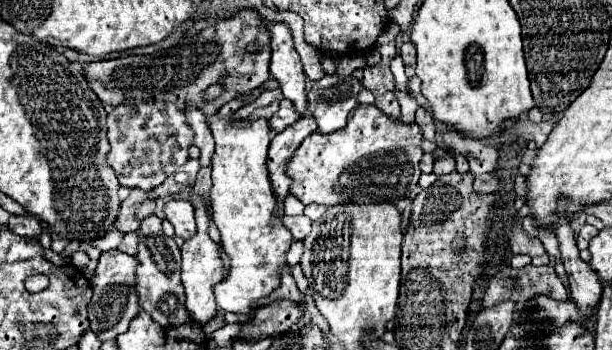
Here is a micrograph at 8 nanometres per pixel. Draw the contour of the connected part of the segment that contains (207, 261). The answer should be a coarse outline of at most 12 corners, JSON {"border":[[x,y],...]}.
{"border":[[210,167],[192,187],[198,233],[182,245],[182,285],[190,317],[216,317],[220,245],[208,237]]}

